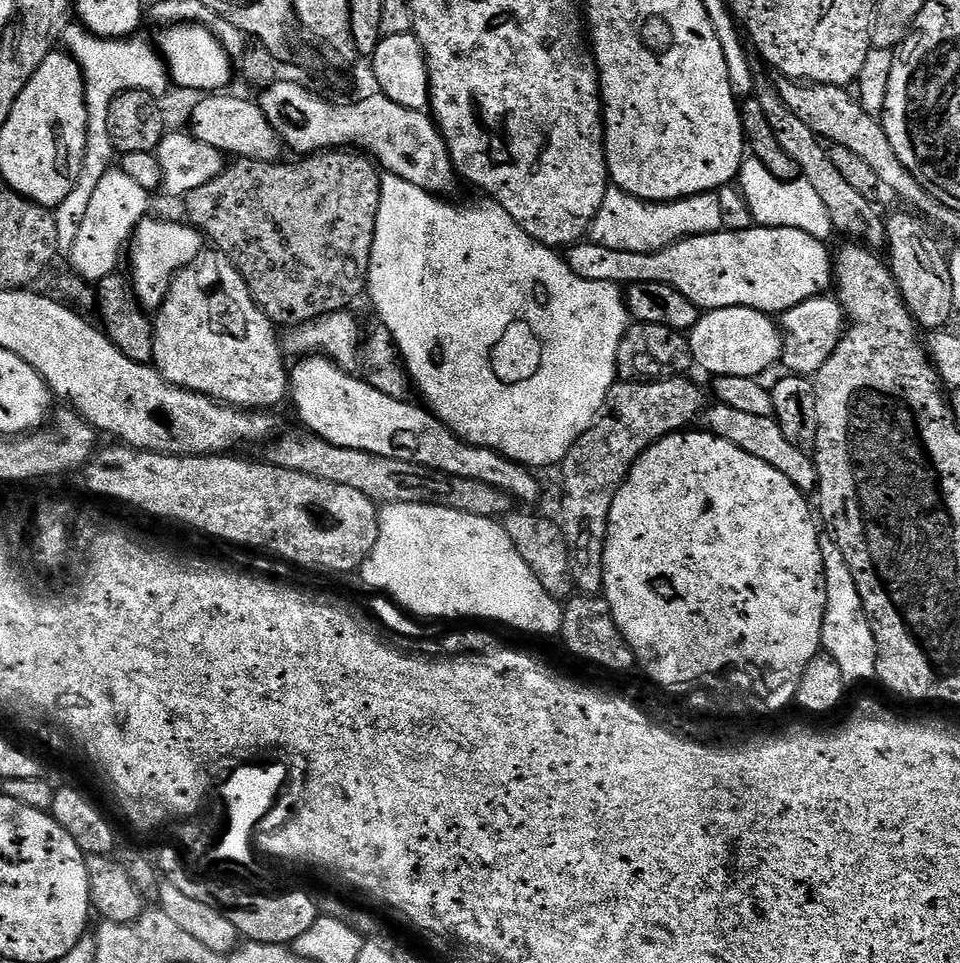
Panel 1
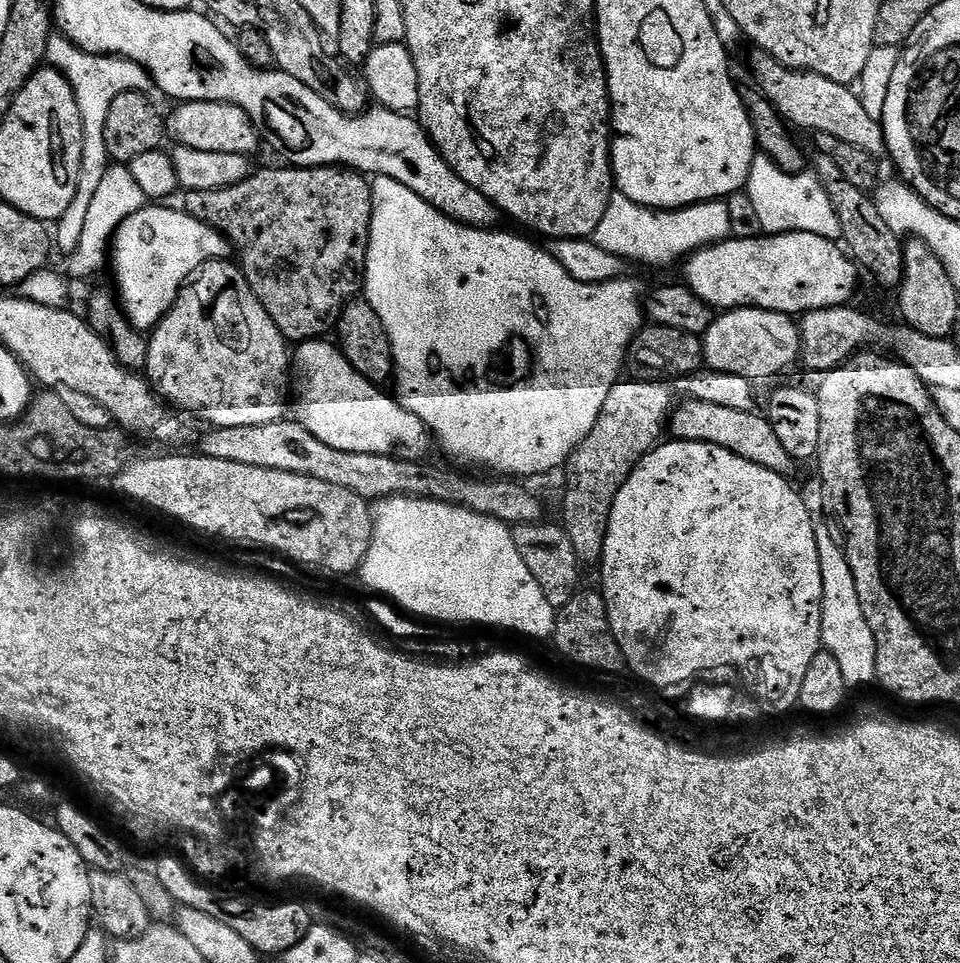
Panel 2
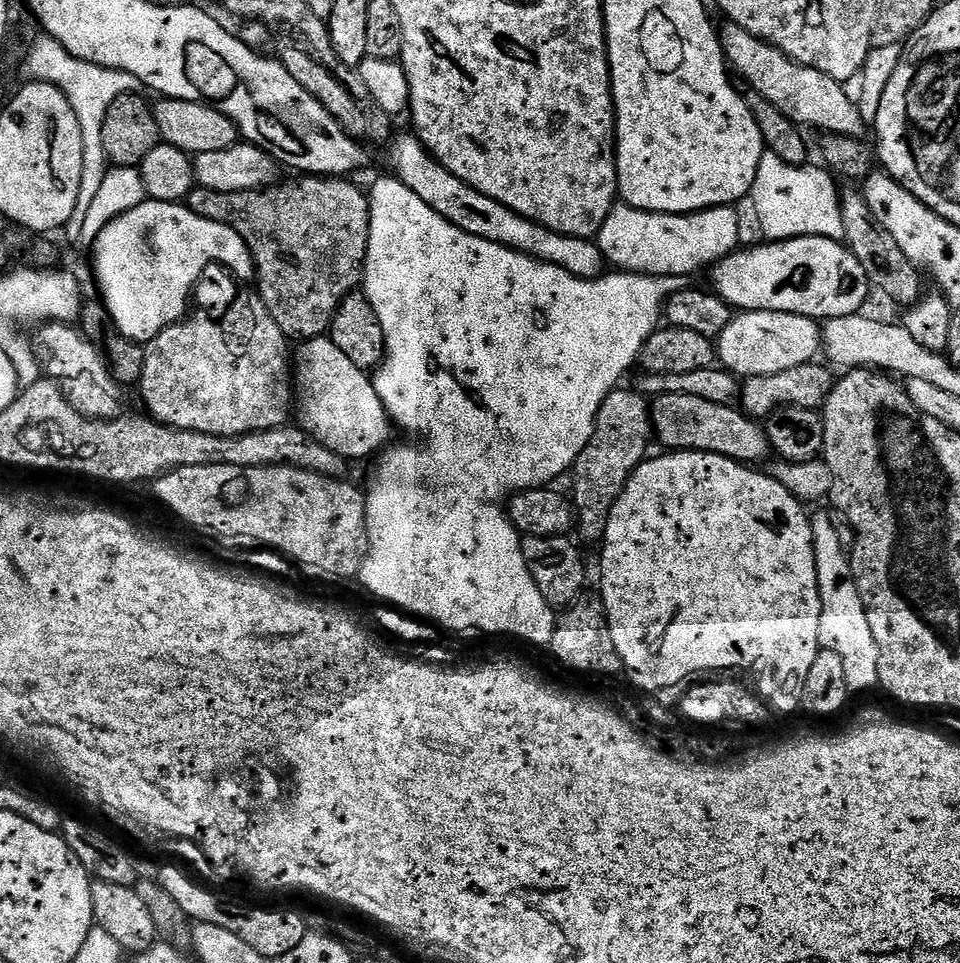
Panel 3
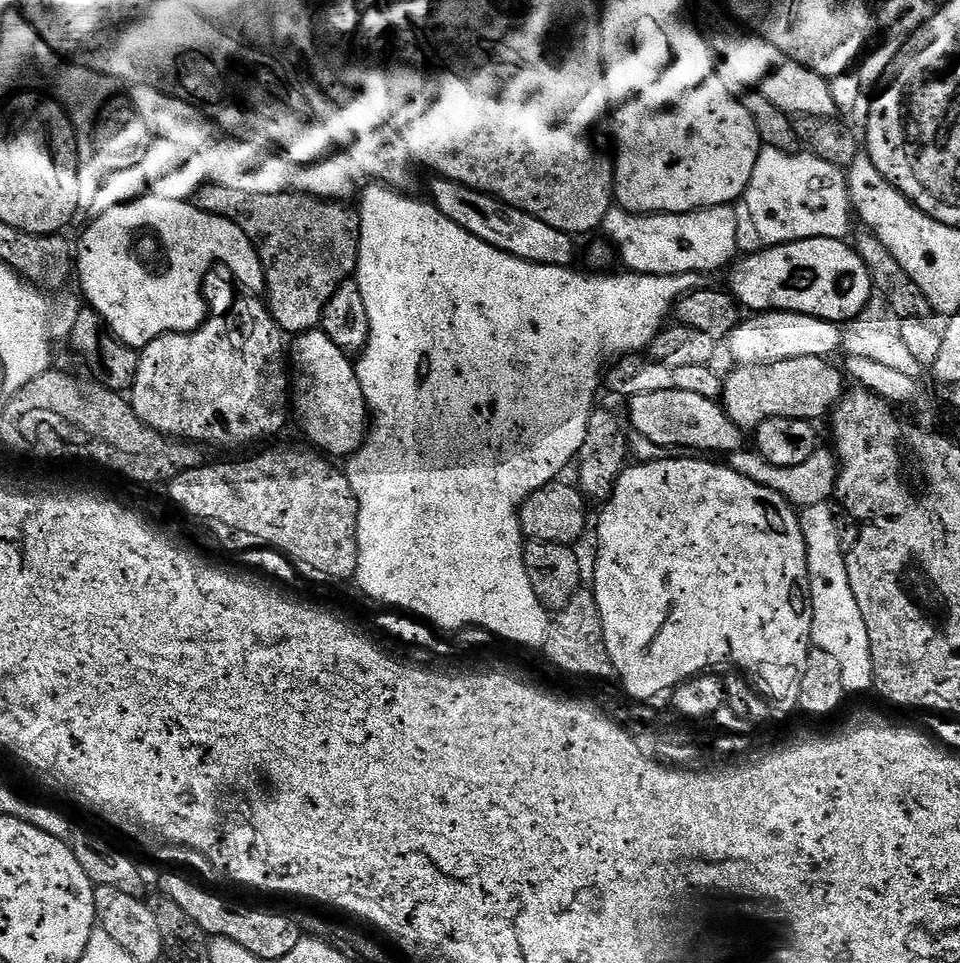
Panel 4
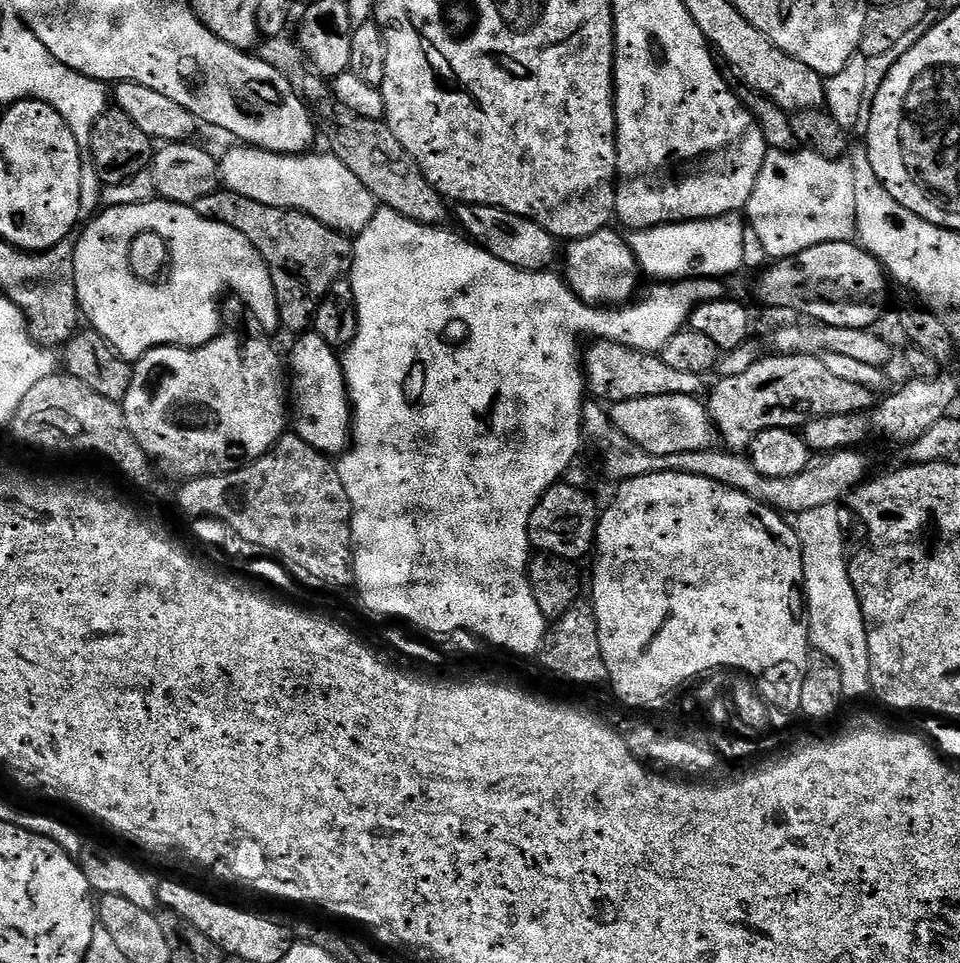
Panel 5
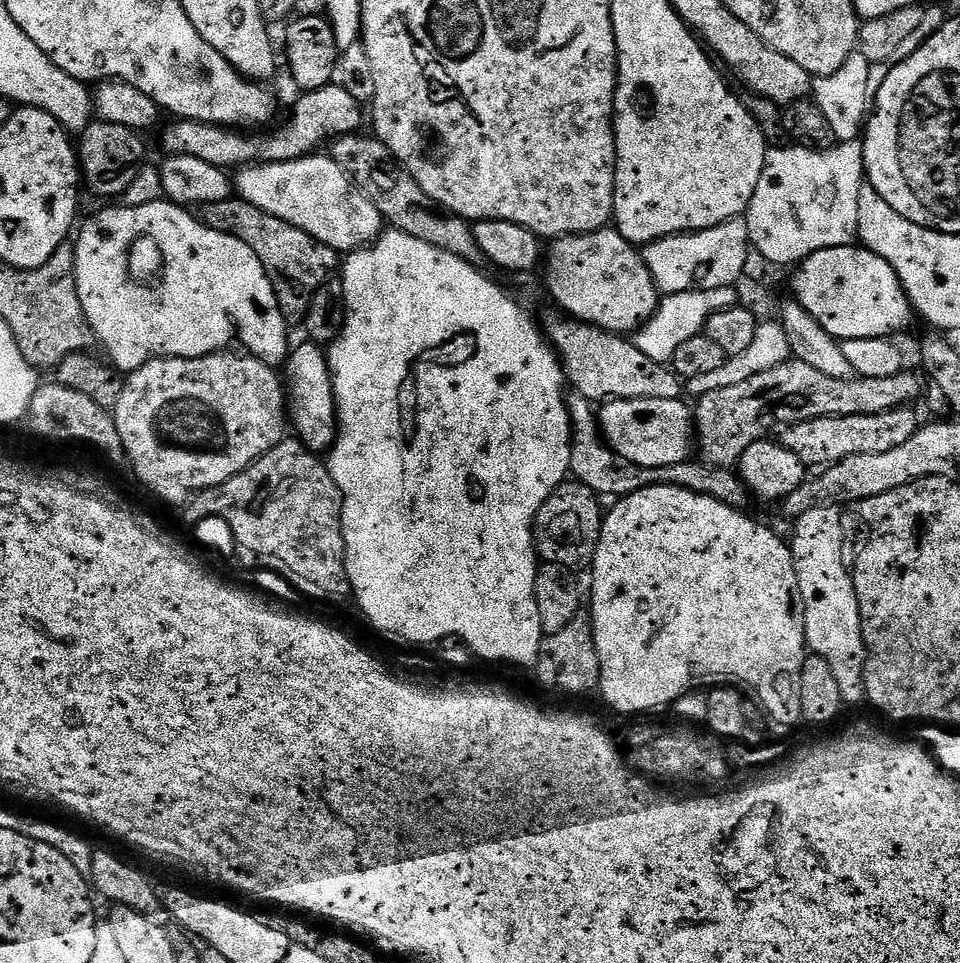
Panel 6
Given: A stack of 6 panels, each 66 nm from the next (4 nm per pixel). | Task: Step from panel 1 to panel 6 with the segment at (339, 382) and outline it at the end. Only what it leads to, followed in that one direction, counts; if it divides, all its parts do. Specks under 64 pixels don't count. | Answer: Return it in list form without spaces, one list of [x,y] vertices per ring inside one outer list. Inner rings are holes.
[[[303,342],[291,349],[286,361],[286,416],[295,439],[301,440],[309,450],[324,454],[336,440],[336,399],[332,389],[332,371],[328,369],[328,357],[319,344]]]

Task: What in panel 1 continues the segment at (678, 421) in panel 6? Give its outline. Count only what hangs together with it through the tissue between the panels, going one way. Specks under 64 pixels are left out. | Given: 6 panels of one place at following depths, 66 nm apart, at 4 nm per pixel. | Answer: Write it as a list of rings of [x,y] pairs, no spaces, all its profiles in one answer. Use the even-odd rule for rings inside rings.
[[[719,402],[713,405],[702,416],[702,424],[707,431],[718,438],[726,438],[726,442],[734,442],[734,446],[746,450],[746,454],[754,454],[754,458],[762,458],[762,462],[770,462],[770,466],[786,474],[786,478],[790,478],[790,482],[794,482],[800,492],[812,494],[817,491],[815,459],[786,439],[786,434],[782,434],[782,426],[775,418],[758,418],[755,414],[746,414],[734,410],[734,406]]]

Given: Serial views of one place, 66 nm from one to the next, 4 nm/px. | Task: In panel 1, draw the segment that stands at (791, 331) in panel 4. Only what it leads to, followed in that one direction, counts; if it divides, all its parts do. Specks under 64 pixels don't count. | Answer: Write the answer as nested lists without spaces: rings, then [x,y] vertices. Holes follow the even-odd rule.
[[[714,308],[705,311],[700,321],[687,333],[688,345],[692,351],[692,362],[697,369],[709,372],[709,377],[717,376],[754,376],[763,377],[767,368],[772,368],[781,359],[784,351],[784,337],[777,321],[767,312],[753,308]]]

